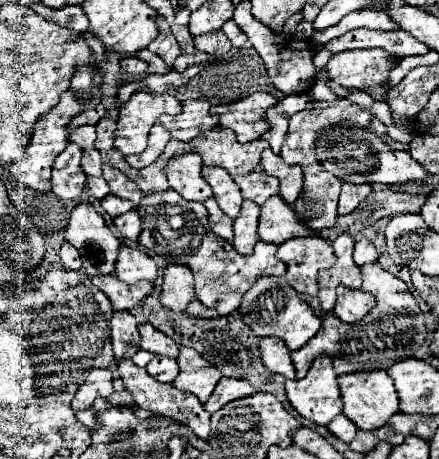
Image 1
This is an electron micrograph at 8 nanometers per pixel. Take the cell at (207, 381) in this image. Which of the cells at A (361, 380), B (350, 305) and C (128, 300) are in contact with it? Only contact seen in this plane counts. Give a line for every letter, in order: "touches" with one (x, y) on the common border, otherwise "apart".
A: apart
B: apart
C: apart

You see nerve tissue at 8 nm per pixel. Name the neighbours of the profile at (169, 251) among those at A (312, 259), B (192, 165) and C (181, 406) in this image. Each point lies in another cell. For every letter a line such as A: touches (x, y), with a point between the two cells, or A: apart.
A: touches (280, 261)
B: touches (183, 197)
C: apart

